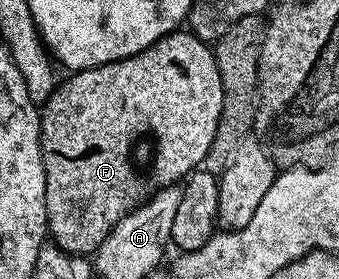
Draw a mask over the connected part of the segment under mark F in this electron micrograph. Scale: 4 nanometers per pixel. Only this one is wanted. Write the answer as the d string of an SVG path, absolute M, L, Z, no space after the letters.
M191 30L174 31L169 36L164 36L158 42L154 42L154 46L150 46L146 50L142 50L141 52L139 52L138 54L134 54L130 58L122 58L121 60L115 60L114 62L103 64L102 66L98 66L97 68L87 68L86 70L82 70L81 72L72 72L69 77L69 80L61 79L59 83L57 83L56 88L50 94L50 98L48 100L45 100L42 105L42 111L40 114L40 149L42 150L44 169L46 170L46 214L48 215L48 236L50 237L51 243L59 247L61 251L67 253L68 256L72 258L78 258L78 256L86 255L87 252L87 256L89 254L95 253L96 248L102 245L103 240L106 239L107 235L110 234L112 230L114 230L116 225L118 225L119 220L141 203L142 197L140 197L140 195L142 195L144 192L144 184L142 181L140 181L139 174L136 173L134 169L132 169L132 166L134 167L133 149L134 147L136 147L137 141L139 141L141 138L149 136L154 141L154 155L151 157L150 167L152 166L152 172L154 175L156 175L157 185L175 185L177 182L183 181L185 177L187 177L193 170L199 169L201 165L203 165L204 159L206 158L206 150L210 150L210 143L212 143L212 141L214 140L214 133L218 128L219 115L222 112L222 78L221 74L218 71L215 51L211 47L209 47L209 45L205 43L205 41L199 40Z

